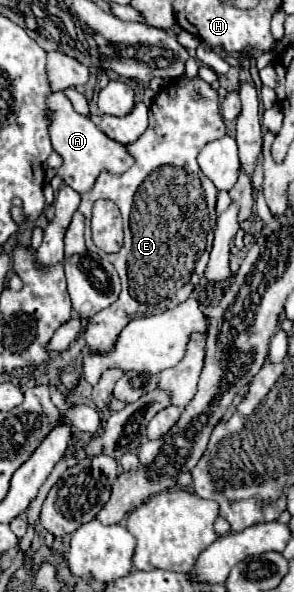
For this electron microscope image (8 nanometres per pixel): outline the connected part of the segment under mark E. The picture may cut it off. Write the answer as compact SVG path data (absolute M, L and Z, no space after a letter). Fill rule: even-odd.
M181 77L179 83L175 81L169 87L163 87L151 109L149 109L149 127L147 131L141 135L141 139L137 143L127 145L129 153L135 157L133 167L129 167L129 171L125 171L123 175L105 175L101 173L95 187L91 191L87 191L85 195L81 195L81 205L79 211L85 215L85 241L87 241L87 249L89 251L97 251L97 247L91 241L91 229L89 229L89 219L91 219L91 207L97 199L111 199L119 205L119 209L123 209L123 217L125 217L125 245L117 255L105 255L113 267L117 269L119 277L121 277L121 295L119 299L99 311L97 315L93 315L87 323L85 329L85 339L87 345L83 347L79 357L89 355L89 351L109 351L109 347L113 347L113 339L117 339L117 335L121 333L121 327L125 327L125 323L129 319L135 319L137 315L155 315L167 309L177 307L179 303L183 303L195 289L195 285L201 281L201 277L205 275L205 267L209 261L209 251L211 251L211 243L213 243L213 223L215 223L215 197L217 197L217 187L213 185L213 181L209 177L205 177L197 165L197 155L199 151L213 139L219 139L225 135L225 123L221 119L219 113L219 97L217 91L213 91L209 87L209 83L205 83L203 79L187 79Z

